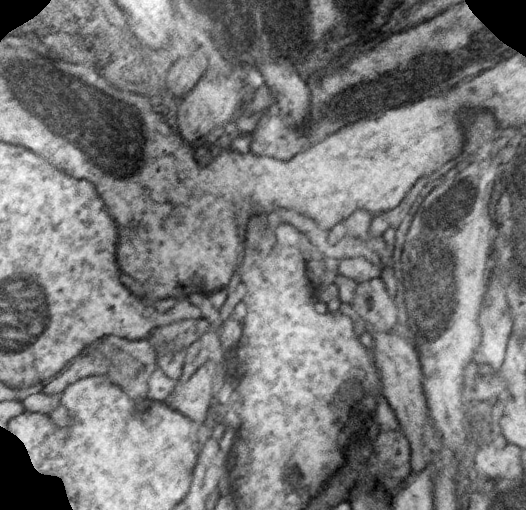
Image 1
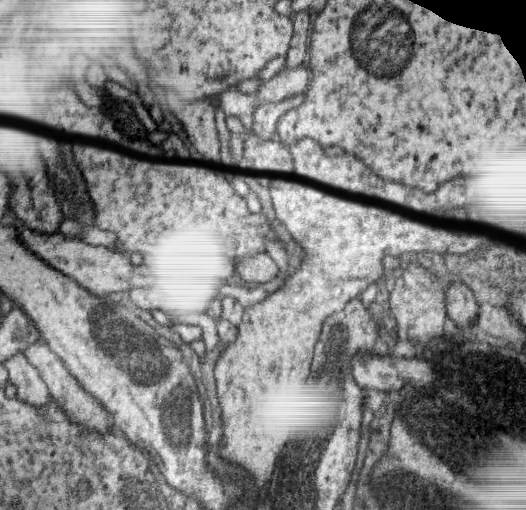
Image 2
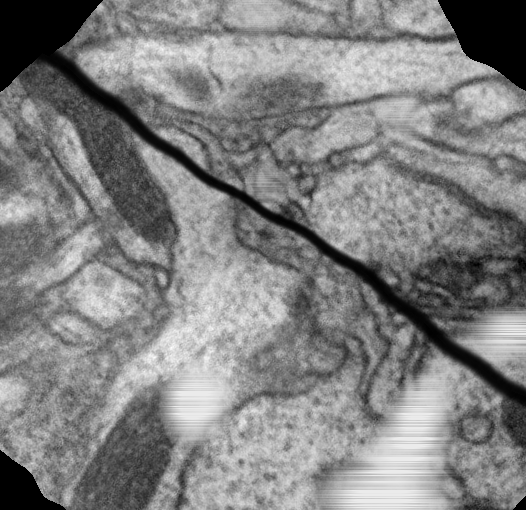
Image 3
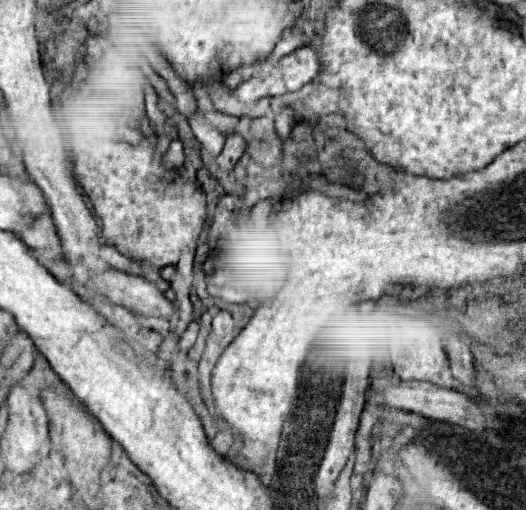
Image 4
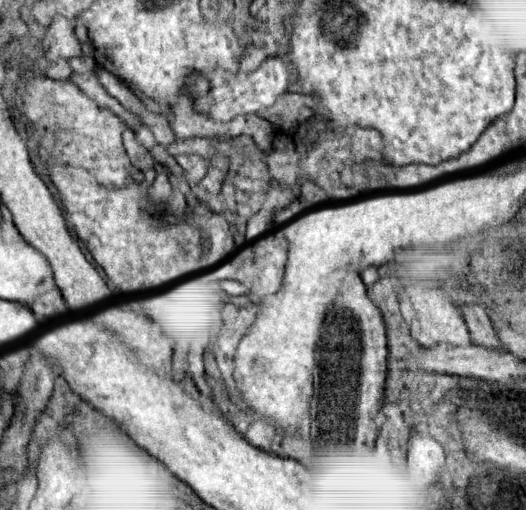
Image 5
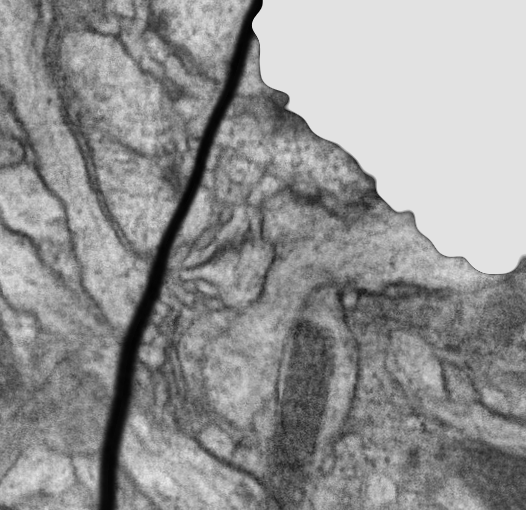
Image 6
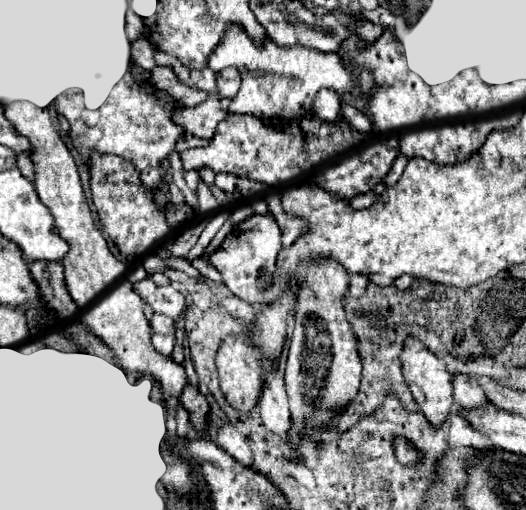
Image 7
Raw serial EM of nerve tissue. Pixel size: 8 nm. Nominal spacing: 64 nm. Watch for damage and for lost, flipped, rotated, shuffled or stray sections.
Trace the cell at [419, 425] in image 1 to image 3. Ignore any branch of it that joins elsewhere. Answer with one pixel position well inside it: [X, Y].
[346, 127]

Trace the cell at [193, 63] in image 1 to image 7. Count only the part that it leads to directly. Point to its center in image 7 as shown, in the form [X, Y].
[468, 395]

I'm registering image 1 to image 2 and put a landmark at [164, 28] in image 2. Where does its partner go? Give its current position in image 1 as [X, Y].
[151, 486]

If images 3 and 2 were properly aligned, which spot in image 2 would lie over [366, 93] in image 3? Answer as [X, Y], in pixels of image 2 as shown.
[65, 282]

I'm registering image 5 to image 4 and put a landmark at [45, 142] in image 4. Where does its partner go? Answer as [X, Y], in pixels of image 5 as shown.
[32, 199]

